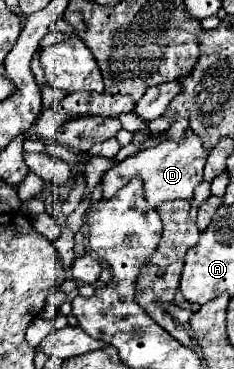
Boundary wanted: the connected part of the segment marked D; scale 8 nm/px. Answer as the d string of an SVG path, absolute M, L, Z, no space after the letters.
M187 130L187 140L183 144L165 140L153 148L141 150L135 156L125 158L123 162L115 164L111 170L107 170L101 178L101 196L103 198L113 198L119 188L123 188L131 178L143 180L143 192L145 192L145 202L151 208L157 208L163 202L171 202L177 198L191 200L195 186L203 180L203 166L205 166L207 154L203 150L203 142L199 136L193 134L193 130Z

